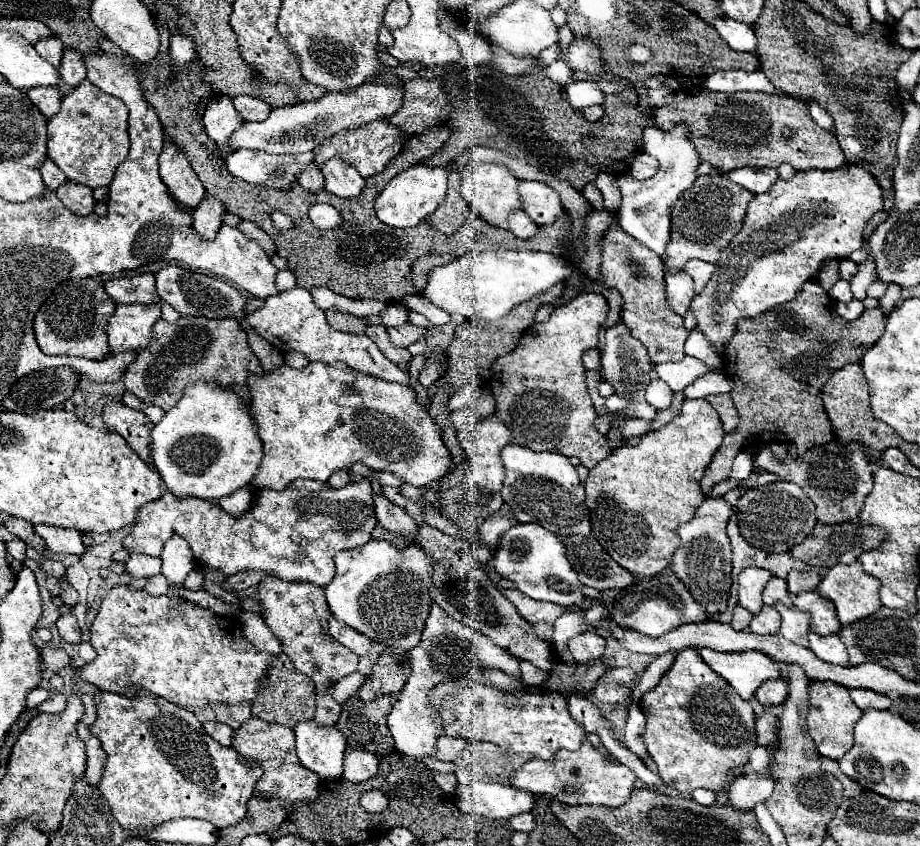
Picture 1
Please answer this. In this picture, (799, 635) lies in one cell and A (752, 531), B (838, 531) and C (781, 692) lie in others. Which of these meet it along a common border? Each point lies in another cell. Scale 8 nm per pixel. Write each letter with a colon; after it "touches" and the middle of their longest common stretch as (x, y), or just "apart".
A: apart
B: apart
C: apart

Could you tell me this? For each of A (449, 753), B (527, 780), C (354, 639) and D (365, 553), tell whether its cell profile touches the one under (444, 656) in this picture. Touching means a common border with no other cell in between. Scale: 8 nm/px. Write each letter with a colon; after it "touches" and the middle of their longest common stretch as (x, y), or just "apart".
A: touches (434, 745)
B: apart
C: apart
D: touches (424, 624)

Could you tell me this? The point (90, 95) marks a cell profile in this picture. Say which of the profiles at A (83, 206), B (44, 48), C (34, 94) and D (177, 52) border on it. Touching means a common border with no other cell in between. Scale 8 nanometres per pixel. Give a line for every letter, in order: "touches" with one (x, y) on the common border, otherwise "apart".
A: touches (79, 183)
B: apart
C: touches (59, 108)
D: apart

